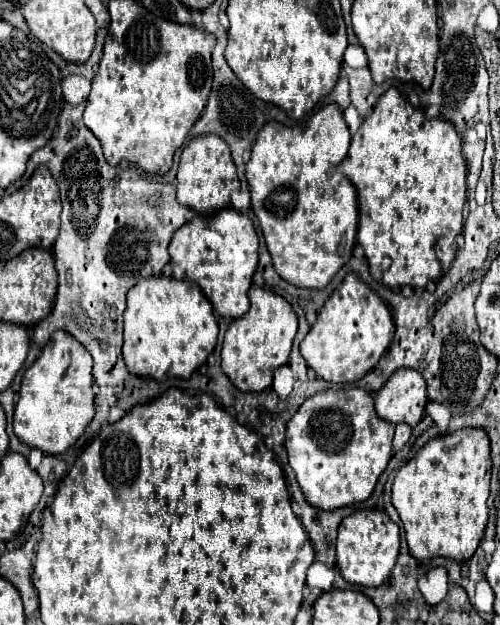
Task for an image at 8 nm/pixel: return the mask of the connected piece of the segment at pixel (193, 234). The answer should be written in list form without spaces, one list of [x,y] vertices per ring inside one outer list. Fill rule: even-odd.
[[[224,208],[222,212],[214,212],[210,216],[194,216],[172,236],[170,264],[174,278],[196,282],[220,316],[240,318],[248,310],[248,290],[252,286],[252,276],[258,266],[258,236],[252,220],[234,208]]]

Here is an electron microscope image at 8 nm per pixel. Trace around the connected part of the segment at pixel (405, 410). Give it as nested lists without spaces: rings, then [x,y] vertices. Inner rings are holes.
[[[396,370],[378,390],[376,414],[390,424],[416,426],[424,416],[428,402],[426,382],[418,370]]]

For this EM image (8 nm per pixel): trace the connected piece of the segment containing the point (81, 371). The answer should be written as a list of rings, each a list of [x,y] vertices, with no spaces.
[[[64,330],[54,332],[42,354],[22,376],[14,412],[14,434],[18,440],[40,448],[44,454],[66,452],[94,418],[92,384],[92,358],[88,350]]]

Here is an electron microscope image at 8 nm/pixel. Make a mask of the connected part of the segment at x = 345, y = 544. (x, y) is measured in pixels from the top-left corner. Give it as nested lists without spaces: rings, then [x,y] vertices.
[[[356,510],[352,516],[344,518],[338,528],[336,562],[340,574],[350,584],[360,584],[360,586],[384,584],[390,578],[392,568],[396,566],[398,552],[400,552],[400,530],[386,512]]]

